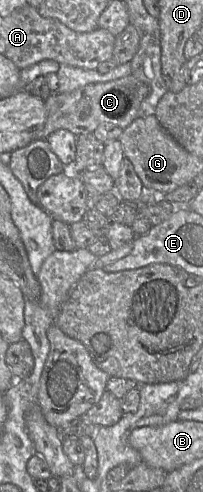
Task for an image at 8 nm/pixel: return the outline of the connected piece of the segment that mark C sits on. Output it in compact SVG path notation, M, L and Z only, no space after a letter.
M132 74L108 82L88 84L72 92L53 92L45 100L46 122L38 139L47 139L59 129L68 130L76 136L92 133L102 123L114 124L124 129L138 117L140 104L148 95L149 86Z

